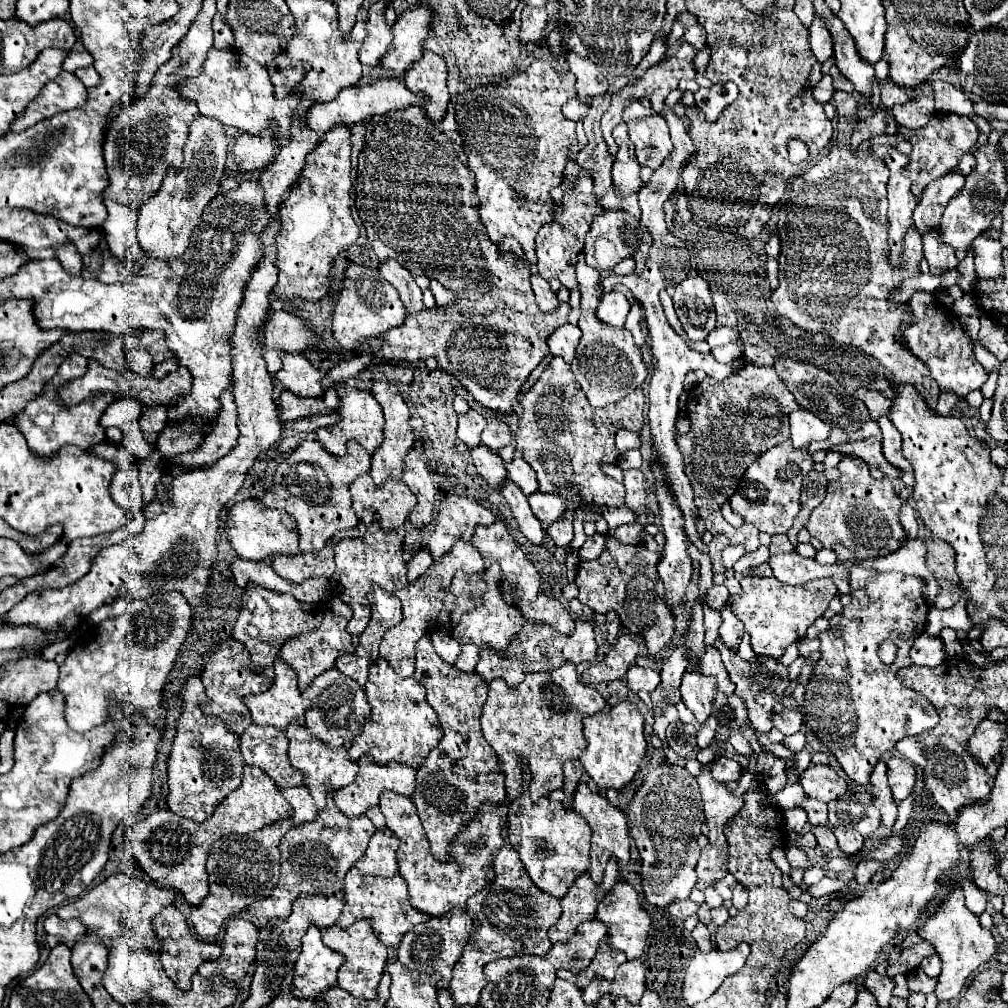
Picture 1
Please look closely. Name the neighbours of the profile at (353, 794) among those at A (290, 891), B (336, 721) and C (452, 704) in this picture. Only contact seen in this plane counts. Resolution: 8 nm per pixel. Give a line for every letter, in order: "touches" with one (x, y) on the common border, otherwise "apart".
A: touches (342, 812)
B: apart
C: touches (415, 783)

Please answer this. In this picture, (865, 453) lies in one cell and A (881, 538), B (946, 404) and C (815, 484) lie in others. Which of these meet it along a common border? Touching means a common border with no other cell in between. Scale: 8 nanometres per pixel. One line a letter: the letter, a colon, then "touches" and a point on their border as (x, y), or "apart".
A: touches (859, 460)
B: apart
C: apart

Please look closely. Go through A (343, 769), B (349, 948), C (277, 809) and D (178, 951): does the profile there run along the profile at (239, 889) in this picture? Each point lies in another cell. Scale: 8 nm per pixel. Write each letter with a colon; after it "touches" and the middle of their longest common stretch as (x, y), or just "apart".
A: touches (310, 796)
B: apart
C: touches (242, 834)
D: touches (203, 938)

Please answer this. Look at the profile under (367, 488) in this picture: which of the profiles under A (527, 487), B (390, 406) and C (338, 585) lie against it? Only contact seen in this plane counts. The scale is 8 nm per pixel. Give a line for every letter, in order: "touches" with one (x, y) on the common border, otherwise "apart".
A: apart
B: touches (384, 482)
C: touches (383, 528)

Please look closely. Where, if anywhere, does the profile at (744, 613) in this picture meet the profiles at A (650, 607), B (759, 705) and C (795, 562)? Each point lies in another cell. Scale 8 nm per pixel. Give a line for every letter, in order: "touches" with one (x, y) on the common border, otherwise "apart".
A: apart
B: touches (767, 657)
C: touches (799, 584)

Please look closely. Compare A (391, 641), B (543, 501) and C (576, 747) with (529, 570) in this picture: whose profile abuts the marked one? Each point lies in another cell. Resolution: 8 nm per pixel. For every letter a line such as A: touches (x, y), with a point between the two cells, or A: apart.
A: touches (477, 550)
B: apart
C: apart

